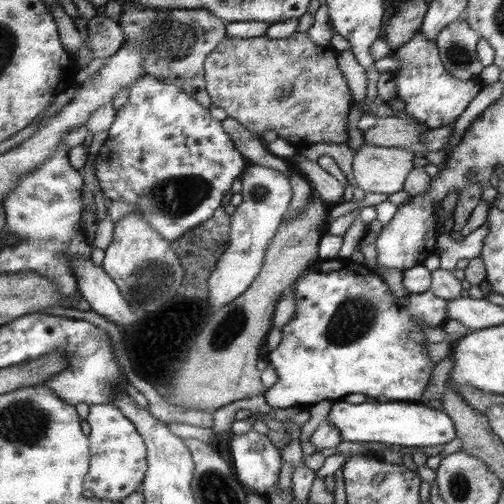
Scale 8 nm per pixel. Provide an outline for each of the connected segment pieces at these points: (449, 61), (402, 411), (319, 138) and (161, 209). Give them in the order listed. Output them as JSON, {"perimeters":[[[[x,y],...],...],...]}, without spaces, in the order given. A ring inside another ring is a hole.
{"perimeters":[[[[466,21],[451,22],[438,31],[435,42],[441,61],[455,77],[479,78],[484,67],[477,53],[479,40],[481,33]]],[[[338,400],[333,403],[327,420],[338,429],[340,440],[344,442],[382,442],[420,448],[447,444],[457,436],[457,430],[449,414],[420,403],[365,401],[351,404],[345,400]]],[[[296,32],[288,38],[273,39],[262,35],[254,38],[224,37],[221,44],[206,57],[205,85],[213,106],[224,108],[227,116],[237,120],[253,133],[272,130],[292,144],[295,151],[313,144],[348,143],[348,112],[353,105],[347,80],[338,67],[339,52],[330,45],[316,44],[308,33]]],[[[149,74],[130,86],[129,99],[117,111],[117,117],[109,128],[109,135],[98,154],[91,158],[94,175],[104,195],[110,202],[132,204],[134,214],[142,216],[170,242],[187,230],[212,219],[214,210],[228,195],[232,182],[248,168],[249,161],[237,149],[232,136],[220,120],[214,120],[206,107],[177,86],[164,83]]]]}

